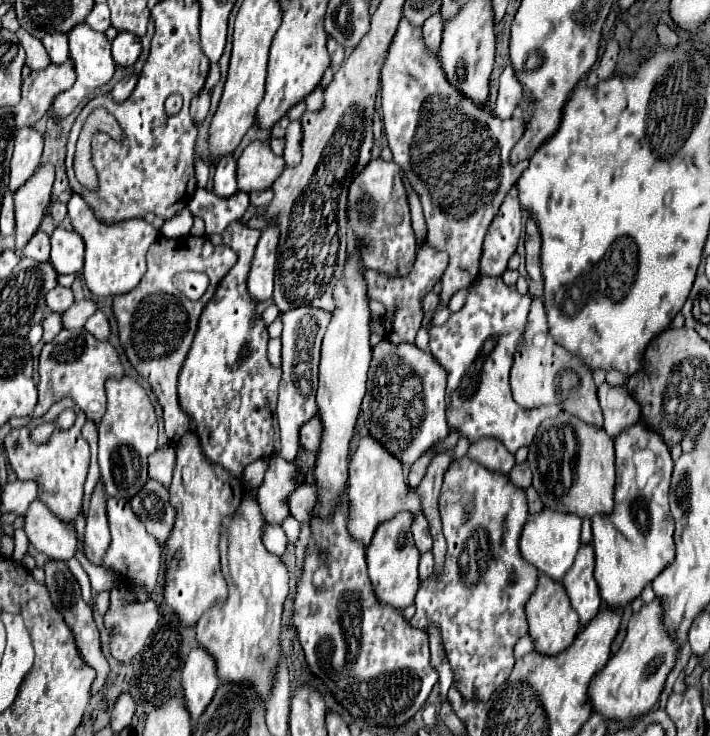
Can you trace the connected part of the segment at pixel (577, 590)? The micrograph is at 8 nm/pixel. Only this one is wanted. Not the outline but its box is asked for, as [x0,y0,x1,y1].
[563,544,601,626]

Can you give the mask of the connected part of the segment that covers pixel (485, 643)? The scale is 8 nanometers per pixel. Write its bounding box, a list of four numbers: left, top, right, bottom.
[411,458,537,702]

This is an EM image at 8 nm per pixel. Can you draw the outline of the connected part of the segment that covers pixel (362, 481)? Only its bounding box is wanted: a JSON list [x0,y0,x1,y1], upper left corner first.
[349,436,409,546]

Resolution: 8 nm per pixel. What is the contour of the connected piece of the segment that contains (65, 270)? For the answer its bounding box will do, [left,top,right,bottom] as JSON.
[51,228,85,274]

